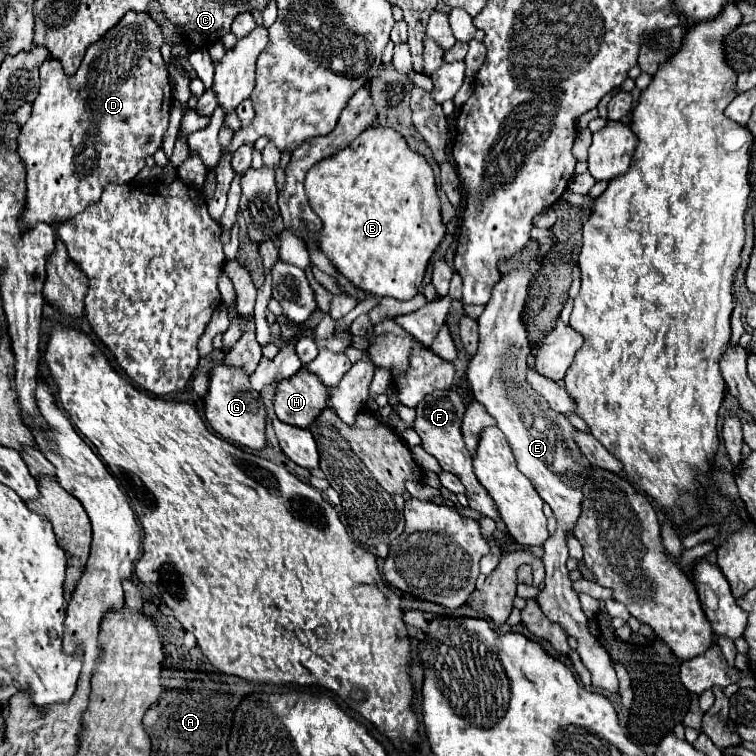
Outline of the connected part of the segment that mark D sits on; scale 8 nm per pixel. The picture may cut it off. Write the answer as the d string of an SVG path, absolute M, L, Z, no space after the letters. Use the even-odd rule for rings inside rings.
M126 13L122 17L122 21L110 29L106 33L106 37L102 37L100 41L96 41L94 45L88 47L86 55L84 55L84 61L78 69L76 75L72 77L66 77L66 73L62 71L62 65L56 61L56 59L50 59L46 61L46 65L42 65L40 69L40 93L36 97L36 101L32 103L32 113L30 113L30 119L26 121L26 125L22 127L20 135L18 135L18 155L26 167L26 205L24 205L24 211L20 215L20 229L32 229L36 223L48 223L48 225L58 225L58 223L64 223L68 219L72 219L74 215L82 213L90 203L96 203L104 191L106 185L110 183L116 183L116 185L124 185L124 183L130 183L138 173L140 169L144 169L146 165L146 157L148 155L154 155L160 147L162 147L162 137L166 133L166 127L168 127L168 119L170 119L170 107L172 107L172 87L170 87L170 77L168 77L168 71L166 71L166 65L164 65L164 59L162 59L162 53L160 53L160 47L164 43L164 35L158 27L158 23L148 15L148 13Z

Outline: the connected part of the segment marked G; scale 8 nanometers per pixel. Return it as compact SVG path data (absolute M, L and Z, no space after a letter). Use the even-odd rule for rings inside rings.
M220 363L212 371L212 377L210 377L210 389L208 389L208 395L204 397L204 413L206 413L206 419L212 425L212 429L222 439L228 439L236 445L250 447L256 451L266 445L266 437L264 437L266 409L264 409L260 393L256 393L250 387L246 373L240 373L238 369Z

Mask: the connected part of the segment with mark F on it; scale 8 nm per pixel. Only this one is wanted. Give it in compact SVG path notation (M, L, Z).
M434 391L432 395L426 395L418 409L416 409L416 421L414 421L414 429L416 433L420 435L422 439L422 447L424 451L428 451L432 457L436 457L436 461L440 463L440 467L444 471L450 471L454 473L462 485L466 487L466 497L468 497L468 507L494 519L496 523L500 521L500 513L496 509L496 503L494 499L488 495L488 491L478 483L474 471L472 471L472 455L468 453L466 445L464 445L464 439L462 439L462 431L460 431L460 425L462 425L462 417L464 417L464 411L466 411L466 405L462 403L460 395L456 391Z

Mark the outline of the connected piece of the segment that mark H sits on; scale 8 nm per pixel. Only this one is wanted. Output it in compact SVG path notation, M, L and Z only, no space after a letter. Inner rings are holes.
M300 369L290 379L282 379L274 397L276 417L294 427L310 427L310 423L328 407L328 389L322 381Z

